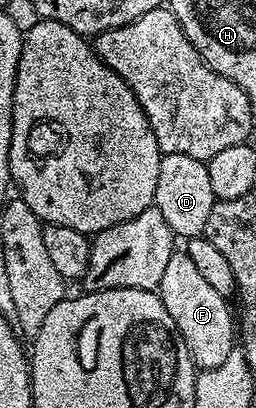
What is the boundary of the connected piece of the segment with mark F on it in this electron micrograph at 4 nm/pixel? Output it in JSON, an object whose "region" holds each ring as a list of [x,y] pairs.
{"region":[[[176,252],[169,256],[157,293],[165,308],[169,308],[169,316],[173,316],[173,324],[177,324],[199,370],[217,368],[236,349],[236,315],[232,307],[231,310],[227,307],[228,299],[200,275],[190,253]]]}

